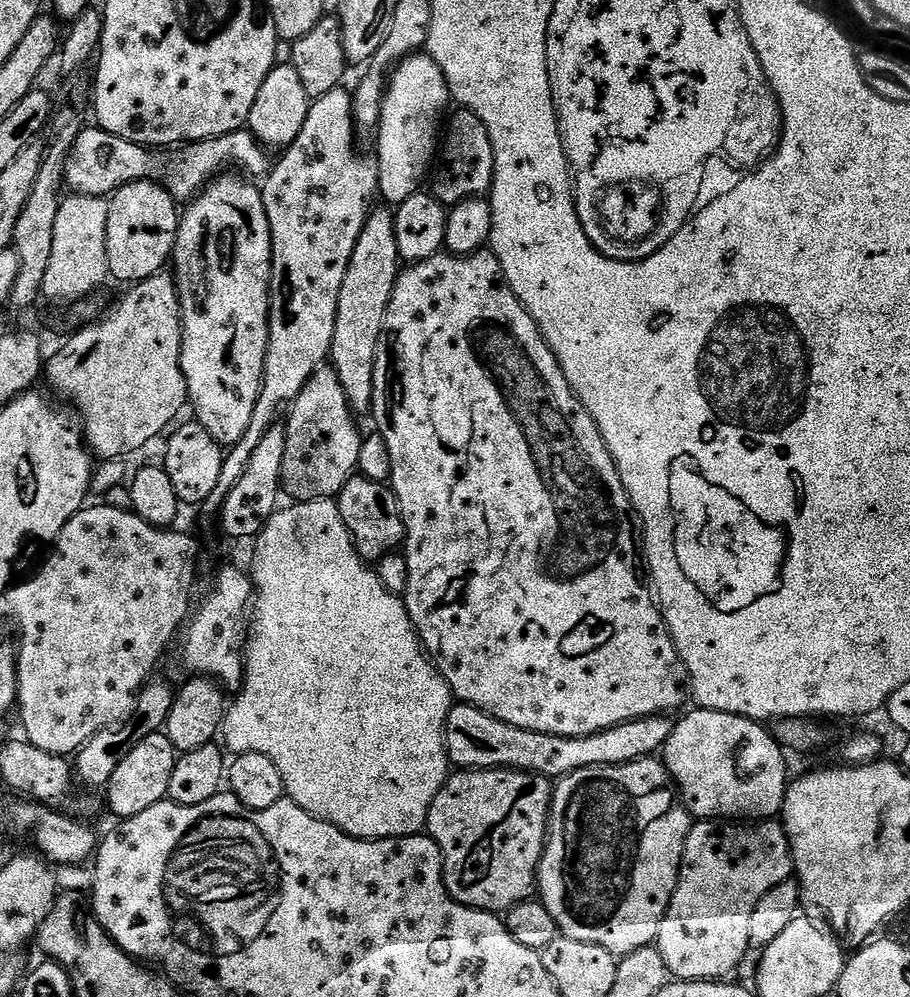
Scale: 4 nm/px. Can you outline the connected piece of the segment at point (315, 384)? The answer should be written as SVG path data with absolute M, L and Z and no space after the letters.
M330 366L319 368L302 386L286 416L286 458L282 458L280 487L285 497L296 502L305 500L331 500L339 496L346 482L357 471L358 450L362 432L356 429L357 417L348 405L346 392L338 382L338 374Z

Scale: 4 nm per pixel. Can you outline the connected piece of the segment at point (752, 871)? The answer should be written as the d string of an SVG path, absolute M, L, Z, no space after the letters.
M775 819L763 822L696 822L688 832L684 843L684 857L680 860L680 877L670 906L662 918L662 926L654 945L662 954L669 973L677 981L719 981L732 972L750 952L750 917L754 906L762 902L766 890L774 890L793 875L792 853L784 837L783 823Z

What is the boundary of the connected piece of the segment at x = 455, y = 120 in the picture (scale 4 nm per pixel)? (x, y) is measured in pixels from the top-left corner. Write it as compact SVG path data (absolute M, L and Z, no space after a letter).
M457 107L455 111L443 125L434 167L430 172L431 195L445 206L491 193L494 174L494 150L490 146L490 134L486 134L486 126L482 126L482 118L468 108Z

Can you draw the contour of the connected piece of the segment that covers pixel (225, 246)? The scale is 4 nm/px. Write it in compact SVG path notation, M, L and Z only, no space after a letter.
M221 174L205 184L203 192L183 209L171 258L171 263L176 264L174 279L176 293L180 299L180 365L186 378L190 408L196 411L195 419L208 431L210 438L214 438L222 446L237 444L242 434L246 434L250 418L254 418L254 406L260 397L260 388L264 385L264 359L268 353L268 291L272 277L272 239L261 189L252 184L255 183L249 182L240 174Z

